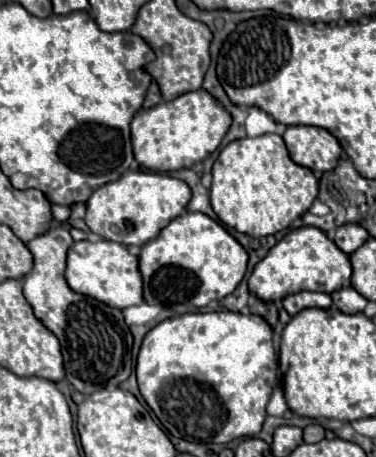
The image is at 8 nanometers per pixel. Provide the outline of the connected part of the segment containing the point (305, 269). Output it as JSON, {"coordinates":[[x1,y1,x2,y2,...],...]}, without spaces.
{"coordinates":[[303,226,291,230,279,240,269,254,255,266,249,278,249,290,257,294,261,300,281,300,291,292,315,290,315,292,335,292,351,284,351,260,349,256,337,248,327,234,315,226]]}

